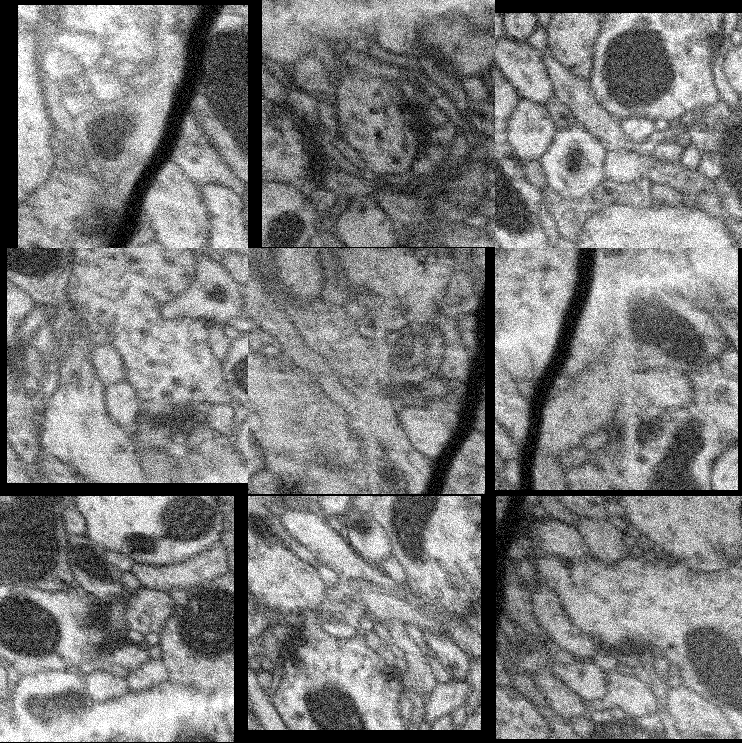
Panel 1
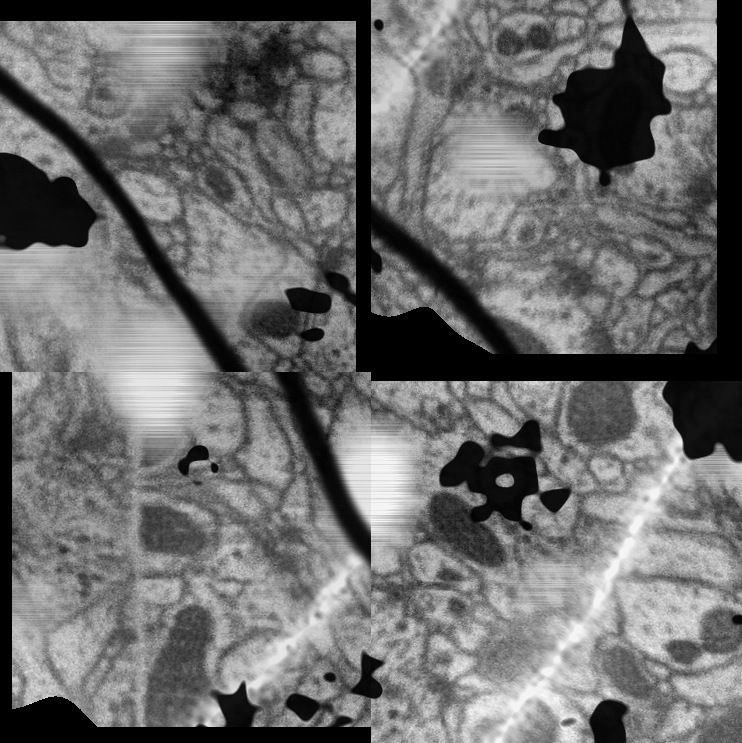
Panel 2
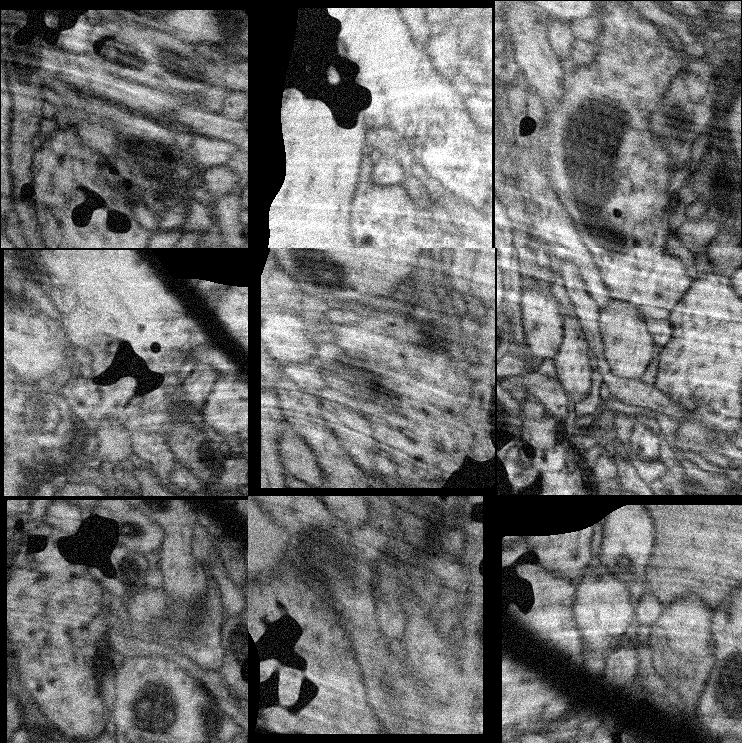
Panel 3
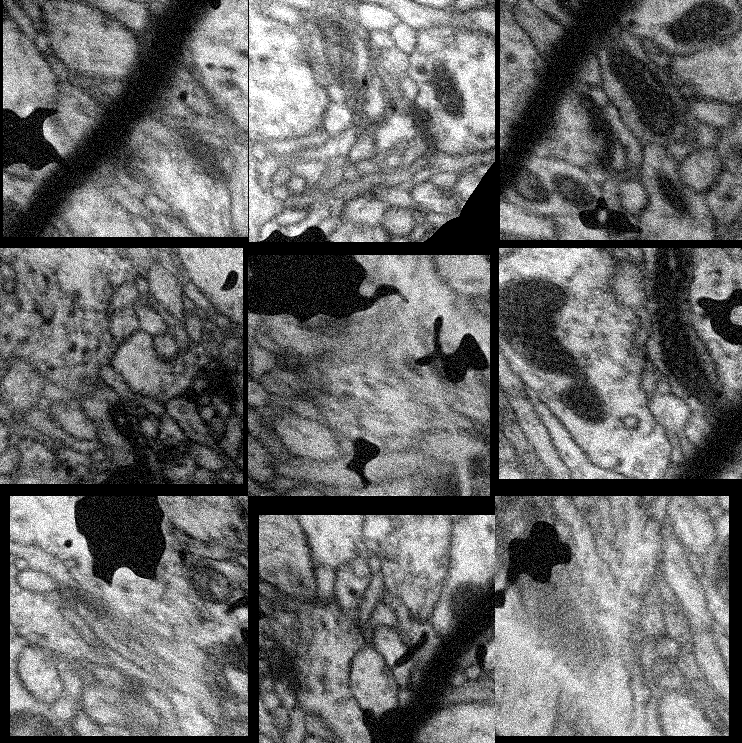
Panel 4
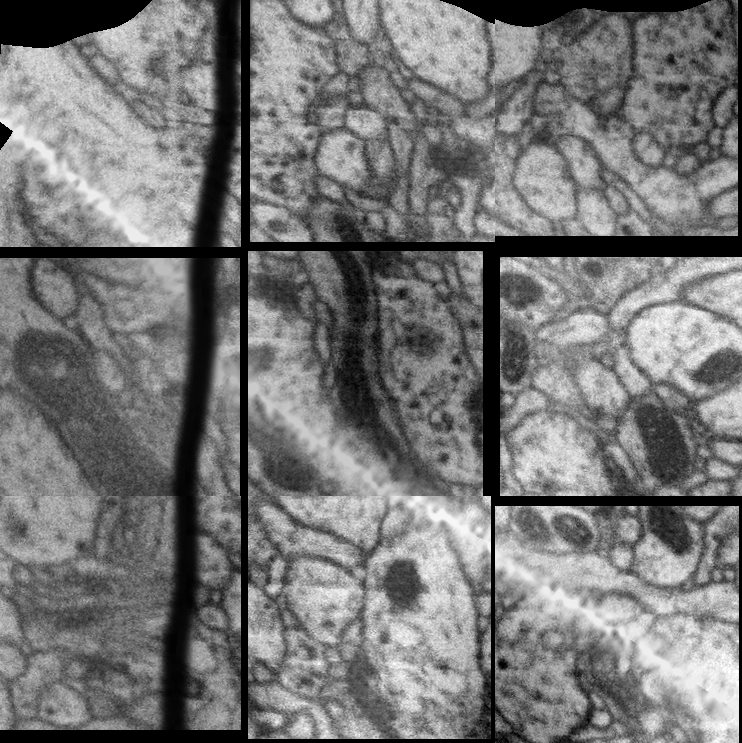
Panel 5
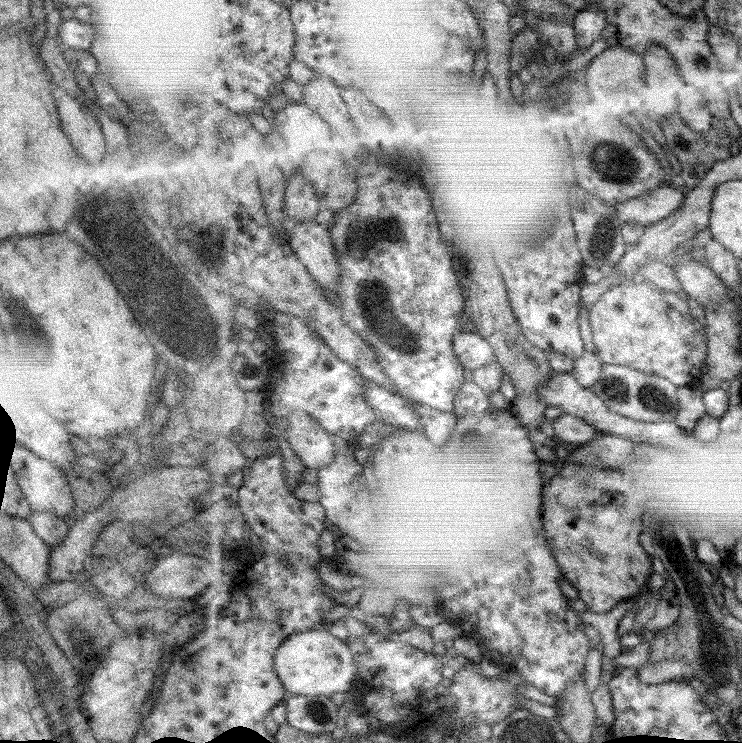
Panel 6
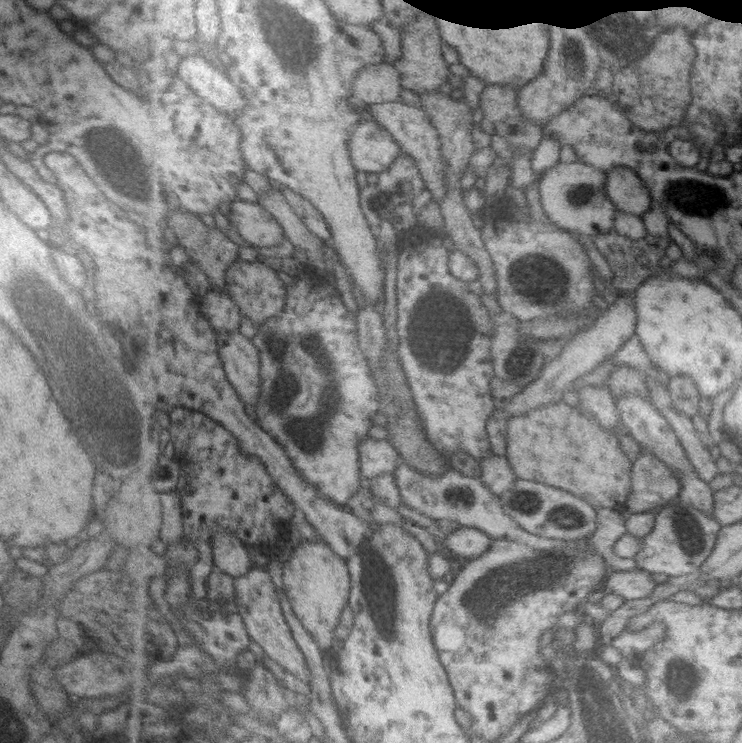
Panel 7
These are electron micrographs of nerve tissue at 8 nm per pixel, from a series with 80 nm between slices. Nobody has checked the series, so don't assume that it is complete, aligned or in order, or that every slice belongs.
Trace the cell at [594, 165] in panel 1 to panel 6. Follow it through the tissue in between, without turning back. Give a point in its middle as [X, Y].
[695, 110]

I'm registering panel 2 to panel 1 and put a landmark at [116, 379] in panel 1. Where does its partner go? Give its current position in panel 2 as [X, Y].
[387, 12]

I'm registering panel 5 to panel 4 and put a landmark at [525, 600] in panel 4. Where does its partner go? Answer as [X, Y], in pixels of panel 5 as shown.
[70, 431]

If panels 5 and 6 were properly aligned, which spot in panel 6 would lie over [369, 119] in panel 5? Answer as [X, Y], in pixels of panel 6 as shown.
[454, 8]

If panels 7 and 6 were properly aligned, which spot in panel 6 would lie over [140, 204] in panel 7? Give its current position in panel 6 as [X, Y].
[195, 118]

